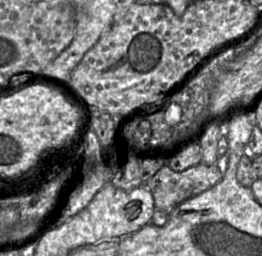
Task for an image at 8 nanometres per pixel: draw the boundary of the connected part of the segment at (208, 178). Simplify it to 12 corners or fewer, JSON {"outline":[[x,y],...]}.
{"outline":[[216,164],[182,172],[165,165],[143,185],[155,209],[170,214],[215,186]]}

